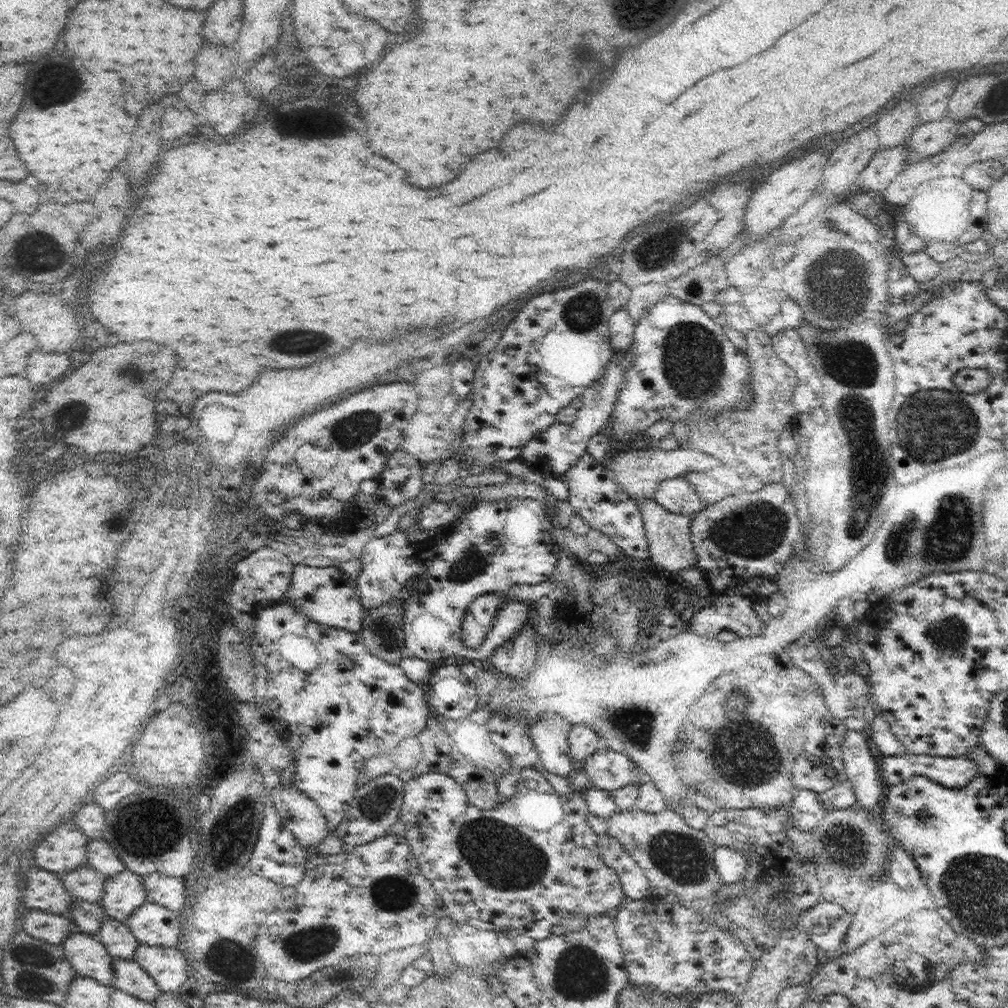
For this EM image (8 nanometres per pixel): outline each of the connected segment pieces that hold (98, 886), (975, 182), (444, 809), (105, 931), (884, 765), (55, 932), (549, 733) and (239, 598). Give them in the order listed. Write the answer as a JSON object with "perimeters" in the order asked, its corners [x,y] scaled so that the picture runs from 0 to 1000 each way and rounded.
{"perimeters":[[[[88,858],[61,867],[63,881],[75,893],[81,893],[96,899],[102,889],[103,863],[99,860],[92,862]]],[[[993,157],[971,160],[957,167],[954,176],[974,195],[989,179],[997,174]]],[[[417,760],[412,765],[401,767],[401,790],[399,790],[395,823],[404,832],[409,848],[416,856],[419,868],[429,876],[433,886],[438,890],[442,911],[447,919],[453,920],[458,917],[462,922],[472,924],[476,921],[482,921],[482,923],[493,927],[498,923],[506,923],[508,924],[509,934],[527,935],[544,931],[546,929],[546,921],[550,917],[554,917],[554,913],[558,911],[556,909],[556,905],[558,905],[556,891],[579,891],[579,885],[581,885],[583,901],[579,903],[579,906],[587,907],[610,906],[621,893],[612,866],[597,854],[593,845],[590,845],[592,843],[592,826],[583,818],[583,813],[581,813],[583,806],[584,802],[578,789],[577,779],[572,778],[564,789],[556,790],[538,767],[526,761],[517,764],[511,787],[504,794],[494,797],[486,804],[478,804],[470,800],[470,798],[466,798],[461,783],[448,769],[435,765],[431,766]]],[[[103,910],[96,930],[112,949],[125,952],[133,951],[133,944],[139,937],[125,914],[109,910]]],[[[896,745],[895,748],[889,749],[871,749],[871,754],[870,770],[874,770],[874,774],[879,781],[895,779],[900,774],[903,774],[903,771],[907,770],[907,768],[913,768],[915,770],[921,770],[940,782],[952,782],[958,780],[958,778],[962,778],[962,774],[966,774],[968,770],[973,769],[972,761],[958,750],[944,752],[915,748],[910,749]]],[[[39,902],[22,903],[19,922],[34,931],[55,938],[60,938],[66,929],[77,924],[69,909],[48,906]]],[[[542,707],[528,718],[526,730],[529,733],[533,747],[542,764],[548,768],[552,767],[552,769],[559,771],[572,773],[574,771],[573,764],[570,759],[567,758],[568,754],[564,749],[564,739],[562,730],[563,722],[564,717],[562,713],[557,712],[552,707]]],[[[258,544],[234,560],[234,573],[228,583],[228,597],[239,612],[247,615],[260,604],[268,603],[278,596],[284,583],[288,581],[293,555],[294,552],[284,554],[280,548],[270,544]]]]}

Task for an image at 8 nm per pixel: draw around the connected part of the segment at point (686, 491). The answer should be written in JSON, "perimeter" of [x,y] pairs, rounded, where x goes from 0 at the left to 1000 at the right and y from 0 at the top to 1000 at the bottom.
{"perimeter":[[[679,473],[659,476],[653,481],[654,484],[648,494],[663,508],[688,512],[701,501]]]}

